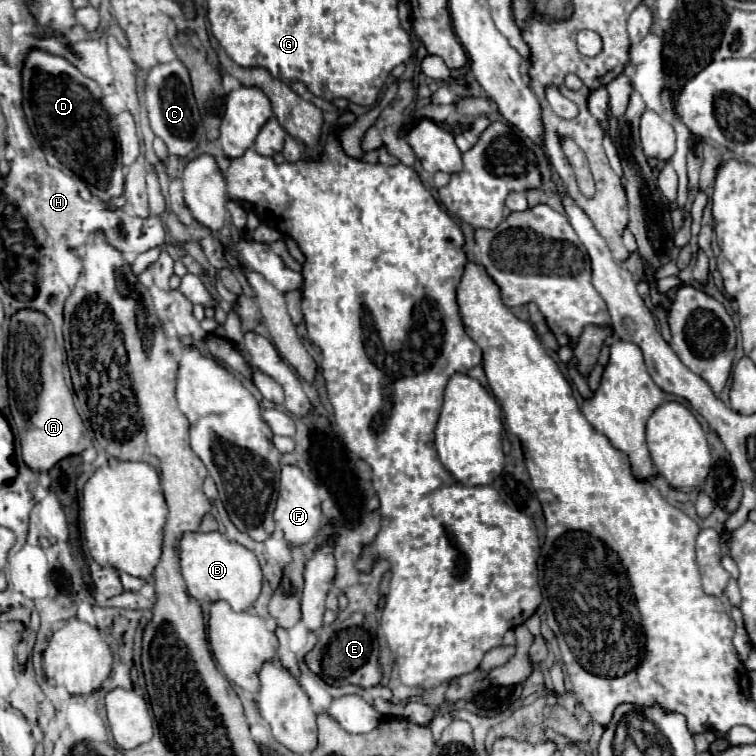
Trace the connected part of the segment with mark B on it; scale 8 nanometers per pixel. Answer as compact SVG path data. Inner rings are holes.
M219 531L213 533L183 533L181 539L181 575L187 591L199 603L227 601L235 611L247 611L261 591L261 567L257 557L243 545L225 539Z

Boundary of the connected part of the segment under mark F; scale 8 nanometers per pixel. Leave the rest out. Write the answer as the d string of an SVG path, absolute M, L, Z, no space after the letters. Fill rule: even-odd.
M283 465L281 467L281 489L277 497L277 507L275 507L275 521L277 527L285 533L285 539L291 545L307 545L315 539L317 531L321 529L321 499L317 493L317 485L295 465Z

